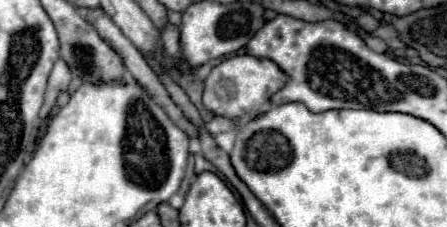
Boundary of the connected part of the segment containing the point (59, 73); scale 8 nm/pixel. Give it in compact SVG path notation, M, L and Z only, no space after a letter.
M57 60L53 70L51 70L51 76L49 76L49 84L47 84L47 92L45 92L45 102L43 102L43 108L39 112L39 120L47 118L47 114L55 106L55 100L57 100L59 92L67 90L69 82L71 82L71 72L69 72L67 64L63 60Z

